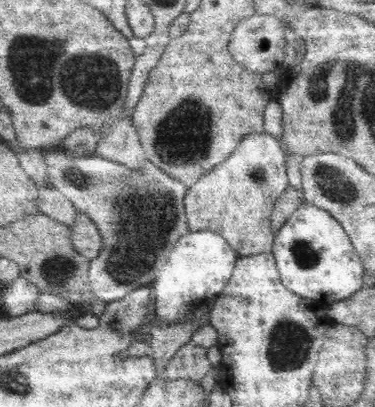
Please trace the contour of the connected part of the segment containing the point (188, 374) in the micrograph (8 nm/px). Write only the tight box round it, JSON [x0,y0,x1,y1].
[165,340,213,382]

